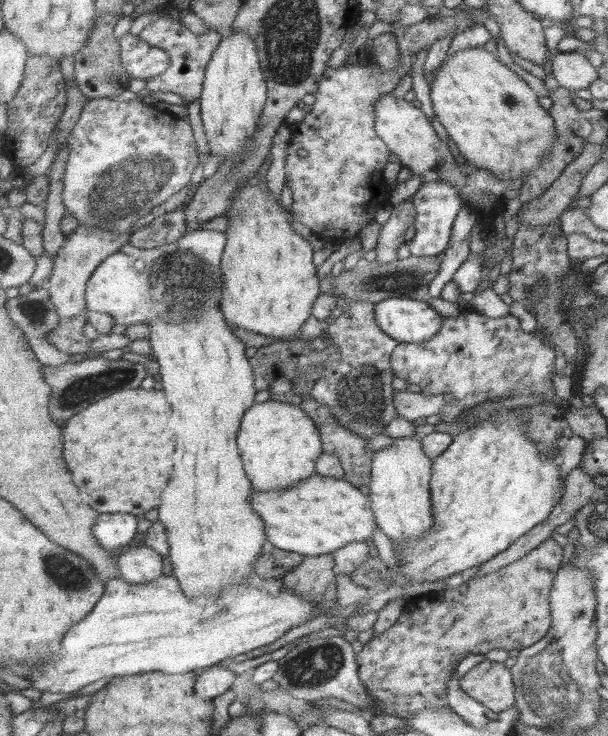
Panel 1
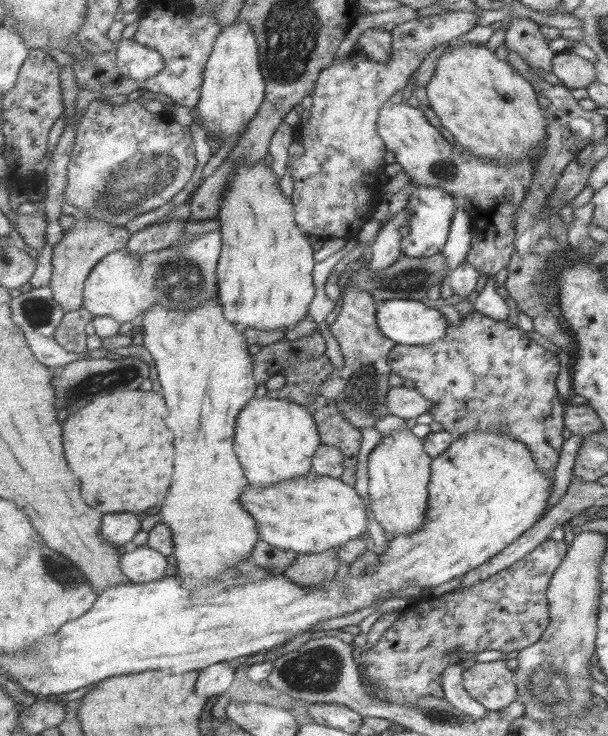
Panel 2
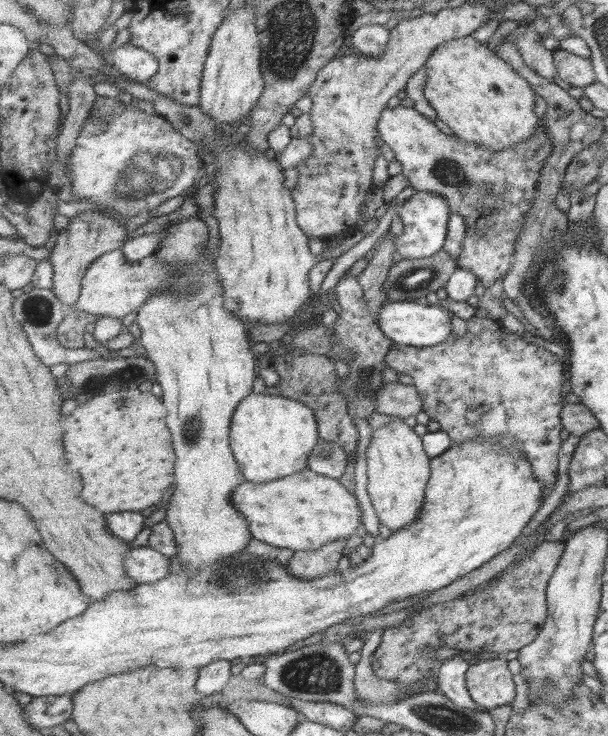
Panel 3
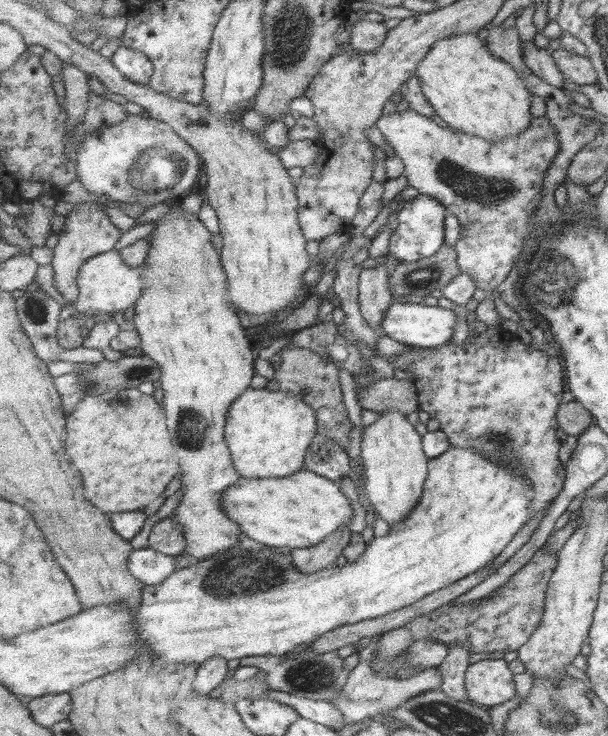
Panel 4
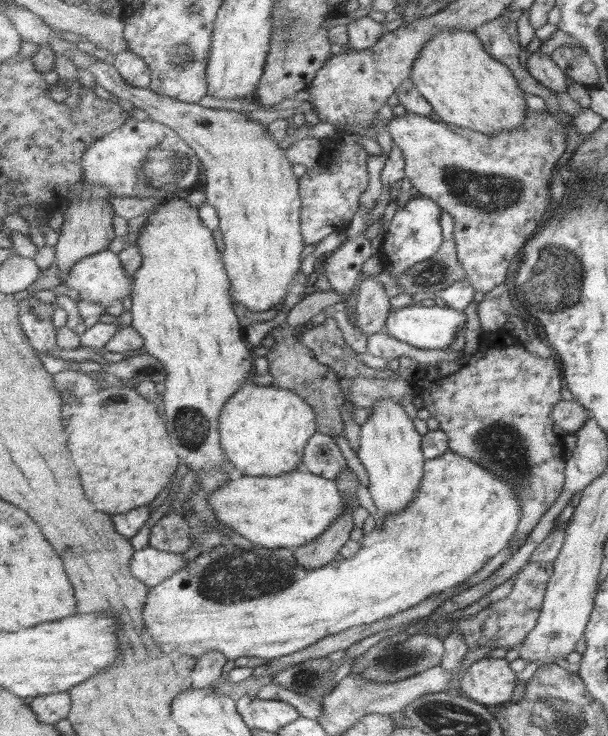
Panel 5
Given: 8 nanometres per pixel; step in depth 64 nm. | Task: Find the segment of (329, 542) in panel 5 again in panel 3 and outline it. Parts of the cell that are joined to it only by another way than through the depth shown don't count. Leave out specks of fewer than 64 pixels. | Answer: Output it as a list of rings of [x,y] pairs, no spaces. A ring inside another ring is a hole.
[[[348,539],[327,543],[319,550],[295,551],[288,566],[291,576],[301,580],[319,578],[335,572],[344,556]]]

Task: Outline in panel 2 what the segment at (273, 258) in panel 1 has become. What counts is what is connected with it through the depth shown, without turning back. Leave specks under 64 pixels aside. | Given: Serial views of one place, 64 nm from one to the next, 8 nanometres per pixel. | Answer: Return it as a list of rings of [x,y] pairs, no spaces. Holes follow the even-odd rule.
[[[266,160],[251,164],[241,161],[238,169],[228,182],[218,214],[223,236],[222,255],[218,260],[218,290],[223,310],[229,320],[236,325],[263,330],[291,330],[299,320],[309,314],[311,303],[316,295],[313,284],[315,250],[311,248],[312,237],[305,236],[296,222],[294,204],[283,196],[278,178]]]

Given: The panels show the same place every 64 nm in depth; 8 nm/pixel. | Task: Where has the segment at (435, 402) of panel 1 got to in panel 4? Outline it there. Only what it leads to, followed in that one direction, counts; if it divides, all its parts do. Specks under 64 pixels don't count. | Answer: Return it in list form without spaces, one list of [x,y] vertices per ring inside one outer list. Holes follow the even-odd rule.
[[[409,376],[400,379],[379,377],[358,392],[357,400],[362,408],[378,413],[399,409],[409,414],[420,410],[418,388]]]

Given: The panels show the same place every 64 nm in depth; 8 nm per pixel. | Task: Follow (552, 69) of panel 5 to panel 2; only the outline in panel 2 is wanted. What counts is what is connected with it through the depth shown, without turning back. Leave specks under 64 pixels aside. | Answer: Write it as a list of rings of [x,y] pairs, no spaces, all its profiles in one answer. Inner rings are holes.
[[[509,18],[505,27],[505,46],[518,52],[530,66],[552,70],[553,52],[549,48],[541,26],[531,18]]]

